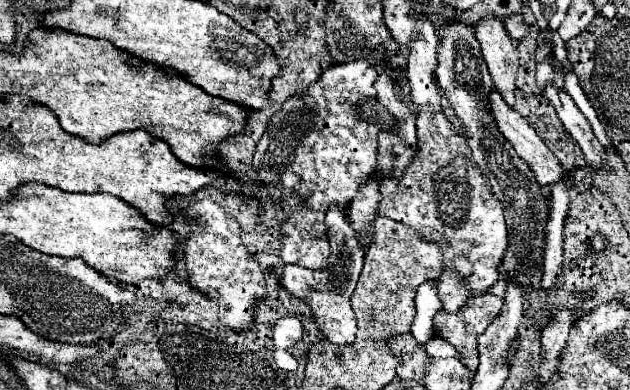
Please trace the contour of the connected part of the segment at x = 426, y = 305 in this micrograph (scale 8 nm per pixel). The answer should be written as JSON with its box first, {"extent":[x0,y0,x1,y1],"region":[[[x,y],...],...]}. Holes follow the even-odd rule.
{"extent":[379,21,509,343],"region":[[[425,21],[423,35],[415,43],[411,43],[407,67],[407,79],[411,85],[409,97],[415,105],[419,105],[419,149],[401,181],[389,181],[397,187],[389,193],[385,187],[383,199],[379,203],[379,217],[391,217],[395,221],[401,221],[405,227],[419,231],[423,239],[439,245],[443,253],[445,267],[439,281],[435,279],[435,285],[425,283],[417,289],[417,315],[415,323],[411,325],[411,333],[415,339],[419,339],[419,343],[427,343],[433,337],[433,317],[441,309],[441,303],[443,311],[457,313],[465,307],[467,299],[471,299],[473,293],[485,295],[499,279],[503,279],[499,267],[509,245],[509,229],[505,225],[503,203],[495,197],[491,185],[487,183],[487,179],[483,179],[479,167],[475,167],[465,137],[459,131],[455,131],[453,123],[441,107],[441,93],[439,85],[435,83],[437,47],[439,37],[435,33],[435,27],[429,21]],[[459,255],[467,257],[467,261],[473,267],[473,273],[465,279],[461,279],[461,275],[451,267],[451,261]]]}

